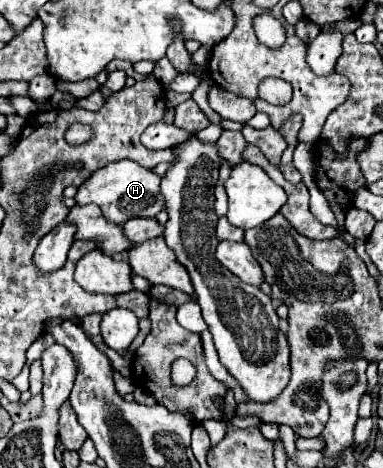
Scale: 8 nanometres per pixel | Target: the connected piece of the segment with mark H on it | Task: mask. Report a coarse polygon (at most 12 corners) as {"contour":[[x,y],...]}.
{"contour":[[133,160],[95,170],[75,202],[109,222],[157,216],[161,178]]}

